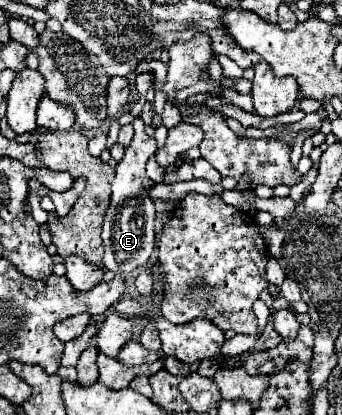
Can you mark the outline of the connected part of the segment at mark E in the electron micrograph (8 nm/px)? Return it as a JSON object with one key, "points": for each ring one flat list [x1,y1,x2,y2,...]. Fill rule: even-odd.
{"points":[[138,117,134,123,134,139,124,153,124,159,116,167,116,179,112,181,110,205,102,223,102,241,104,241,104,267,116,273,130,275,134,269,146,265,156,247,154,239,154,201,148,197,144,179,146,179,146,161,156,153,156,139,148,137,144,123]]}

